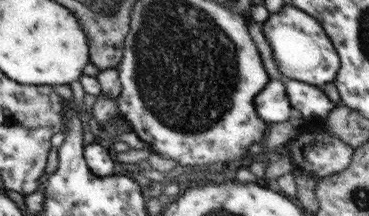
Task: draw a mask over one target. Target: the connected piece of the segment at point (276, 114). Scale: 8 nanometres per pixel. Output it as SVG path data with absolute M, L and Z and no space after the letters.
M270 79L255 96L254 106L258 116L266 122L278 123L290 119L292 106L286 94L284 79Z

